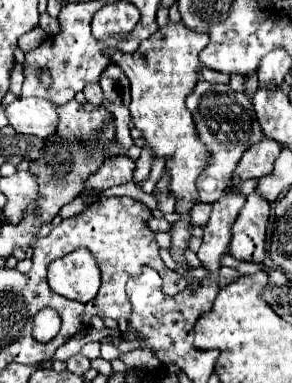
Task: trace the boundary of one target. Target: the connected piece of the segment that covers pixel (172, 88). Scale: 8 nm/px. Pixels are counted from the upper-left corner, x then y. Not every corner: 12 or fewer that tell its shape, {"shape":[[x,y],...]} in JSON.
{"shape":[[171,22],[133,54],[107,48],[131,82],[131,120],[165,160],[183,268],[211,160],[185,106],[209,34]]}

